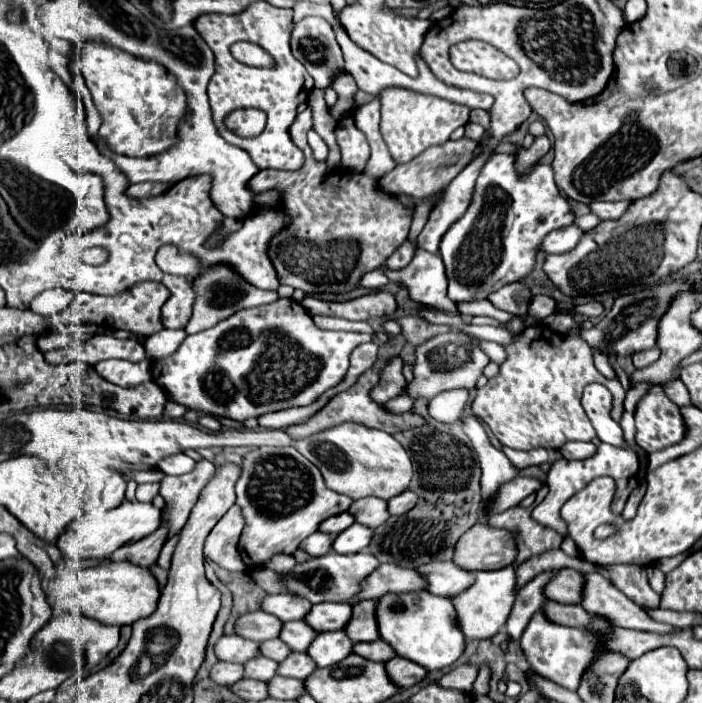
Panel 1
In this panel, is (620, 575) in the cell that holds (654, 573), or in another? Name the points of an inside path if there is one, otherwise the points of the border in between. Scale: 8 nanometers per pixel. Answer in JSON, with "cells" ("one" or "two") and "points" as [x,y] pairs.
{"cells":"two","points":[[646,567],[648,581],[651,585],[651,588],[653,588],[655,592],[661,593]]}

